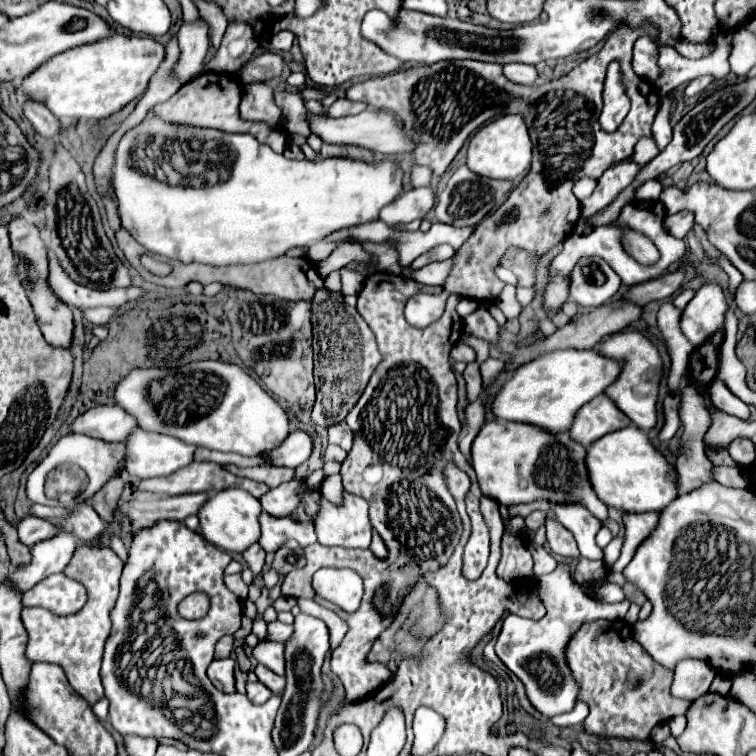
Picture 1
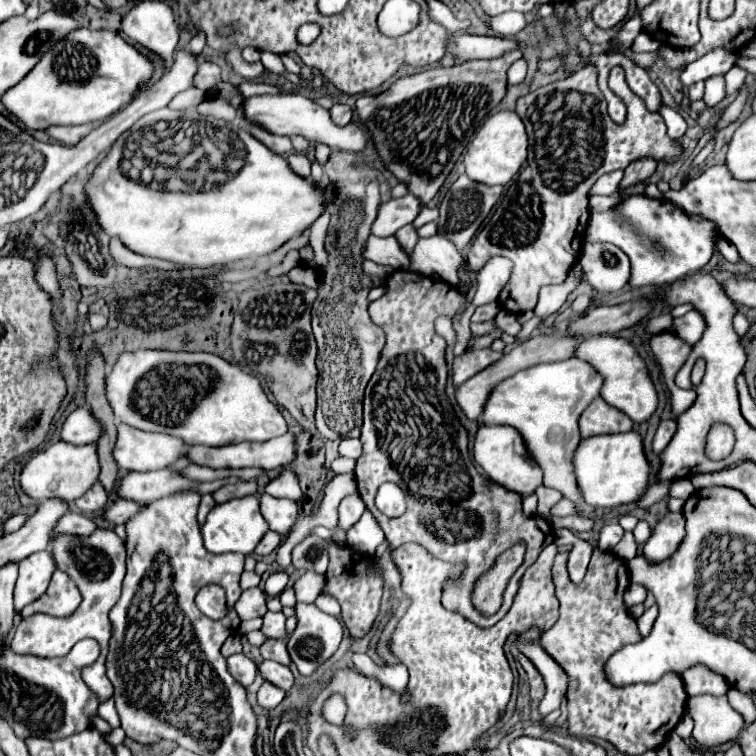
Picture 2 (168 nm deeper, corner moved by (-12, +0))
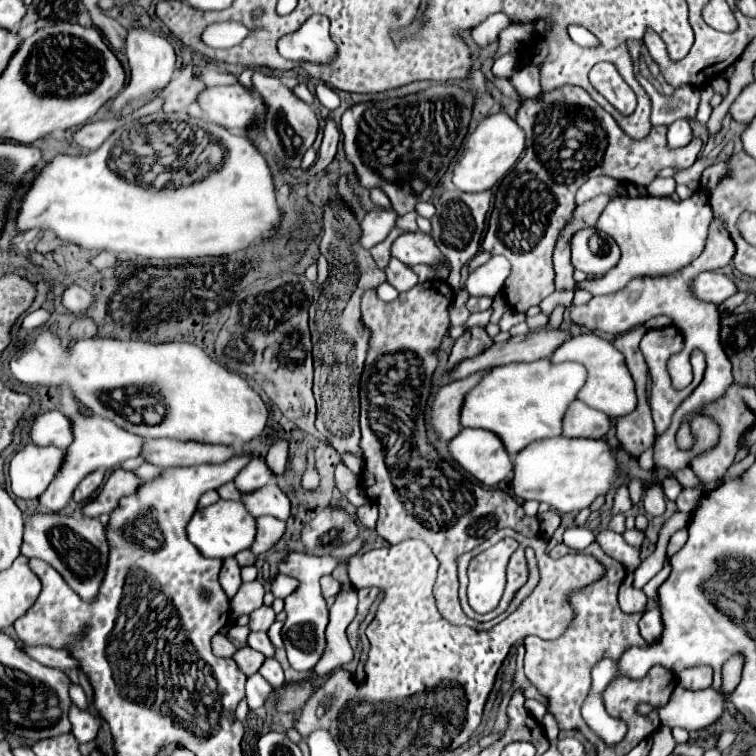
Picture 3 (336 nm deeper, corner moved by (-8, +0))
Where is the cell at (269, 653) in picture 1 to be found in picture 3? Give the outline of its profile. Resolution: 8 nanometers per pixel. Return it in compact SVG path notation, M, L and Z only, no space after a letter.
M252 632L248 636L248 646L254 648L254 650L258 650L258 652L262 652L266 658L274 656L274 646L272 646L272 642L270 642L270 638L268 638L266 632Z

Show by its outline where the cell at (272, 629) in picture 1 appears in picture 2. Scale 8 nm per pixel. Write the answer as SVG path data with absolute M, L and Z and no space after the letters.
M266 612L264 614L264 624L262 624L262 632L268 636L268 638L284 638L286 636L286 628L284 628L284 622L286 622L286 616L282 612Z

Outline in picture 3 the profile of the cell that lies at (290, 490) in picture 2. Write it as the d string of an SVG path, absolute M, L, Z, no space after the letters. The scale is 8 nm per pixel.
M276 440L270 446L270 452L266 456L266 464L272 470L272 474L278 478L286 472L286 458L288 458L288 444L286 440Z

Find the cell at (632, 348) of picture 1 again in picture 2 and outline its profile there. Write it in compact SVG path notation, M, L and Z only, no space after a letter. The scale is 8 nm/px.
M592 336L576 346L574 356L592 364L604 376L600 396L606 404L612 404L616 410L628 414L628 418L632 418L634 422L646 422L652 416L658 406L656 390L648 376L644 360L628 340L616 336Z

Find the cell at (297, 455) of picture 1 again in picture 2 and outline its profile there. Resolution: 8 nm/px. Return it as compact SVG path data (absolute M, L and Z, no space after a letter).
M284 434L268 442L240 442L230 446L188 446L184 454L192 464L210 468L282 468L294 460L294 436Z

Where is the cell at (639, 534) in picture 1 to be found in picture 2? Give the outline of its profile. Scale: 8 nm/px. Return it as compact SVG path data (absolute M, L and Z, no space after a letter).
M668 512L652 530L652 536L644 546L644 556L652 562L668 560L676 552L684 536L686 536L684 516L676 512Z

